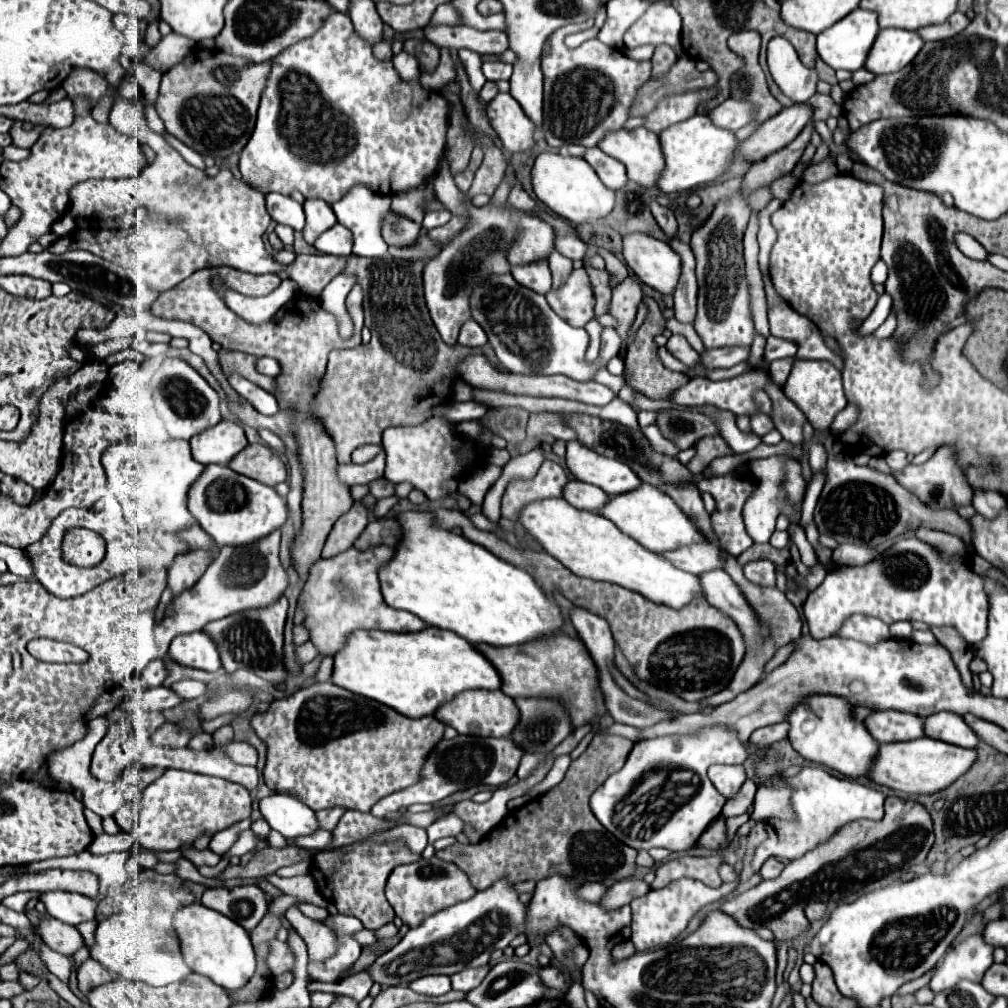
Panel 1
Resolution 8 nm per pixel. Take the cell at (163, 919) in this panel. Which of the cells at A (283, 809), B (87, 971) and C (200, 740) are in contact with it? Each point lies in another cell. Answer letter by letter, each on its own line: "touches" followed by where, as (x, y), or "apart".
A: apart
B: touches (103, 966)
C: apart

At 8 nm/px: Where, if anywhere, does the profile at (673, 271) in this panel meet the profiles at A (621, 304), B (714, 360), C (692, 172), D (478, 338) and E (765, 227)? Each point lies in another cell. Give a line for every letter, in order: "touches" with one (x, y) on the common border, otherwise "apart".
A: touches (636, 277)
B: apart
C: apart
D: apart
E: apart

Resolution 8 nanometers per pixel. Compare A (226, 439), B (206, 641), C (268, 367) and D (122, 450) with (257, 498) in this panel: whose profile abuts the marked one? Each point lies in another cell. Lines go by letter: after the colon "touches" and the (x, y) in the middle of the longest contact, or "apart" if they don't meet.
A: touches (217, 464)
B: apart
C: apart
D: touches (187, 495)

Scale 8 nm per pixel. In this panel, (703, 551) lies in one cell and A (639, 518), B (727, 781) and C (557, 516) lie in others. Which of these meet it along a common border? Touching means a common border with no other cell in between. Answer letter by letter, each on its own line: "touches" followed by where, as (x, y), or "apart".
A: touches (684, 546)
B: apart
C: touches (680, 568)

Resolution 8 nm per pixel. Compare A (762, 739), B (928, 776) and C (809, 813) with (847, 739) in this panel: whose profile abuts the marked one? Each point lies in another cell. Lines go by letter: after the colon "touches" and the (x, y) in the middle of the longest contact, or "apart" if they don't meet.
A: touches (788, 727)
B: touches (874, 760)
C: touches (819, 765)

